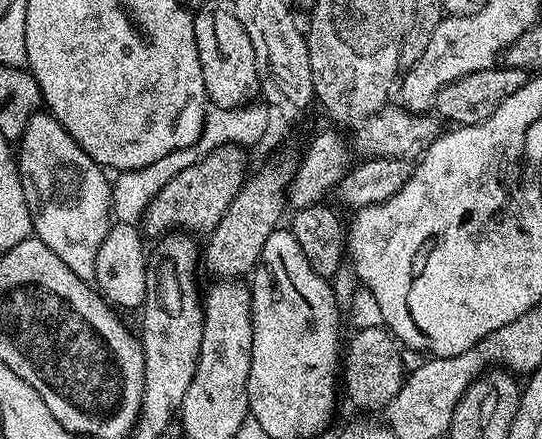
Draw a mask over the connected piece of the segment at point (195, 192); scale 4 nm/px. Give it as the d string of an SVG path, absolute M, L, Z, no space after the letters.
M223 145L197 156L190 167L178 171L178 175L174 175L174 179L170 179L170 183L166 183L166 187L162 187L158 195L154 195L142 218L143 232L147 236L149 233L152 239L159 238L173 227L191 231L196 235L211 233L222 215L226 215L226 207L234 203L234 195L238 195L238 191L244 186L244 153L241 146Z

